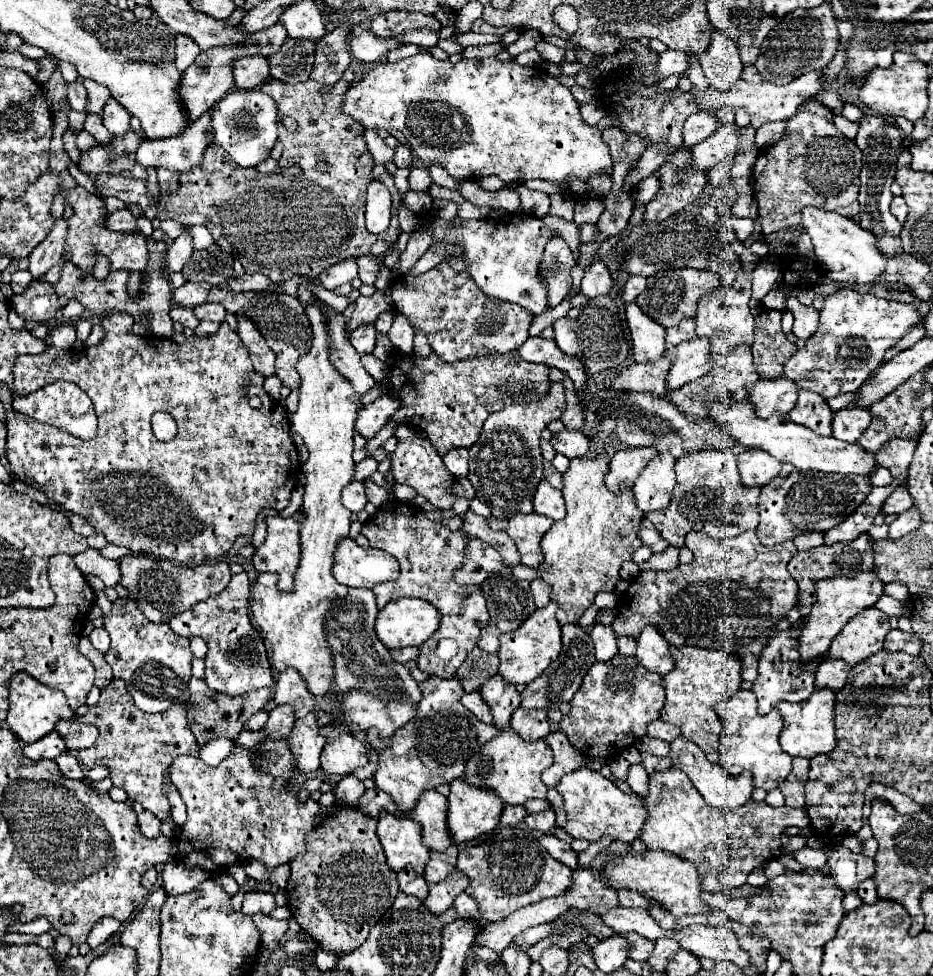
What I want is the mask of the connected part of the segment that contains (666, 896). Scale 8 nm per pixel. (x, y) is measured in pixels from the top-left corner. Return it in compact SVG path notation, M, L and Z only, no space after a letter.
M633 850L625 854L625 860L617 864L617 868L605 868L603 870L605 880L611 884L611 888L629 888L637 890L643 896L653 896L653 900L661 902L661 906L669 908L675 916L683 914L703 914L711 908L701 900L701 876L697 872L697 864L693 860L677 858L669 852L645 852L641 856L635 856Z

